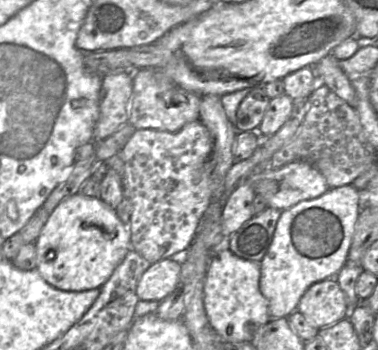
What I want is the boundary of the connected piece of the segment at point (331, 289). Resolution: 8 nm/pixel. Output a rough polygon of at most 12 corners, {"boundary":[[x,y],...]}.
{"boundary":[[336,278],[312,284],[297,310],[318,329],[351,310]]}

